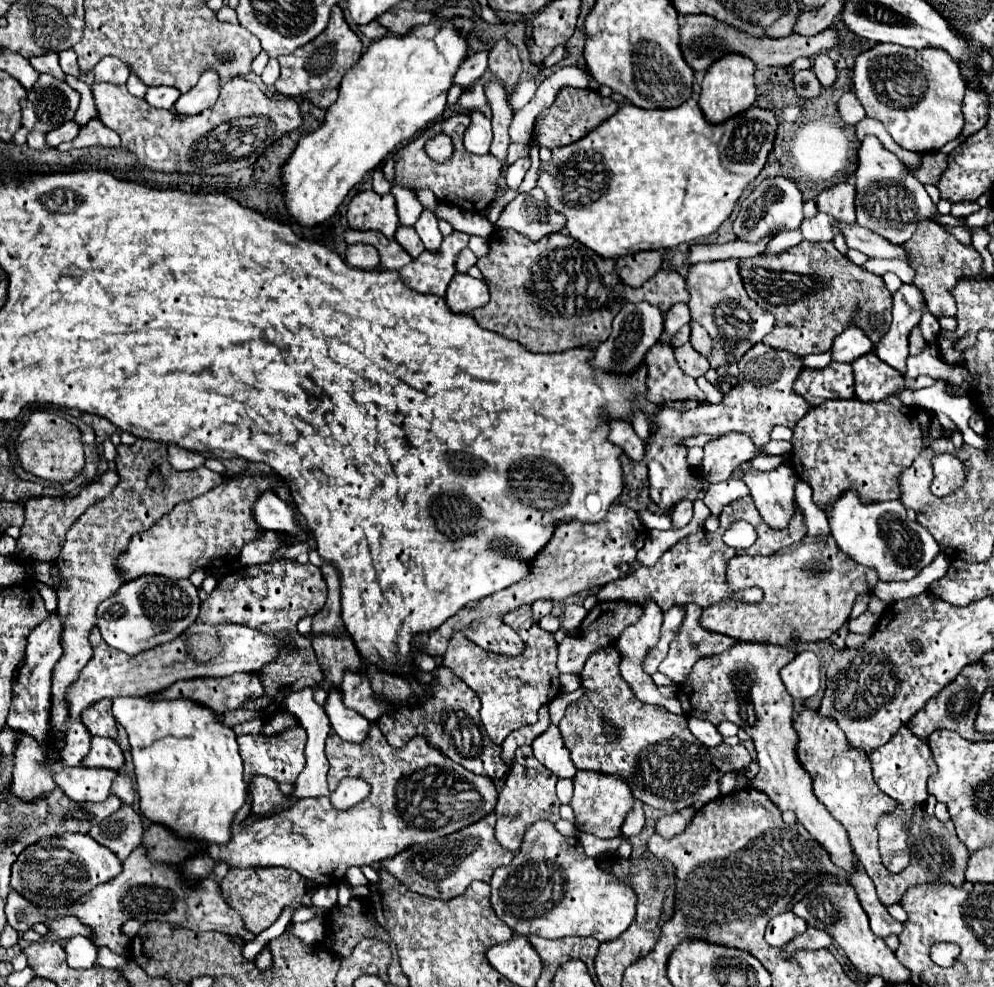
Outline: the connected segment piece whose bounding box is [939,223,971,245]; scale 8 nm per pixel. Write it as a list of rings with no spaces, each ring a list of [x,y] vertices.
[[[939,223],[947,233],[951,233],[959,243],[963,243],[963,245],[971,245],[971,233],[967,231],[967,229],[955,229],[955,227],[949,227],[949,225],[943,225],[943,223]]]

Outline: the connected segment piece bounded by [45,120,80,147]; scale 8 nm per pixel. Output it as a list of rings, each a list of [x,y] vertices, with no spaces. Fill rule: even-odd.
[[[67,121],[61,127],[57,127],[55,131],[45,133],[45,143],[49,147],[57,147],[59,143],[69,142],[71,139],[75,139],[79,130],[80,126],[75,121]]]

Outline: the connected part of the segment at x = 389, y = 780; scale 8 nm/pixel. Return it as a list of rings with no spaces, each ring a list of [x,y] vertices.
[[[371,723],[371,729],[367,733],[367,739],[363,743],[349,743],[339,739],[335,733],[327,737],[327,759],[329,759],[329,791],[335,791],[337,783],[343,777],[361,777],[367,783],[371,783],[371,793],[361,803],[353,805],[347,811],[339,811],[331,805],[329,797],[311,797],[311,799],[299,799],[295,807],[289,807],[287,811],[281,811],[277,815],[271,815],[267,819],[255,821],[249,827],[239,829],[233,833],[233,839],[229,845],[213,845],[209,847],[209,855],[219,861],[227,861],[231,867],[287,867],[303,875],[305,879],[315,881],[317,885],[333,885],[345,879],[345,871],[351,865],[375,865],[383,859],[389,859],[391,855],[397,855],[399,851],[427,843],[431,839],[451,835],[471,823],[477,823],[479,819],[487,817],[495,803],[497,803],[497,785],[493,779],[487,779],[483,775],[475,775],[461,767],[459,763],[447,759],[441,751],[435,751],[427,743],[425,737],[413,737],[407,745],[401,749],[391,747],[379,725]]]

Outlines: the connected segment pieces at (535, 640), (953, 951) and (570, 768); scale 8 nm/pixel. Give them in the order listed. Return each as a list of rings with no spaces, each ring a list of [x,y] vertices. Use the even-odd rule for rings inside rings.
[[[517,607],[503,615],[507,625],[511,625],[523,639],[525,651],[517,657],[487,653],[481,647],[473,645],[461,631],[453,631],[449,647],[441,657],[441,665],[451,669],[461,681],[465,681],[481,699],[481,723],[495,745],[501,745],[505,737],[523,727],[533,725],[537,721],[537,711],[551,703],[559,691],[559,669],[557,669],[557,641],[551,633],[543,631],[531,619],[531,607]]]
[[[937,943],[935,945],[935,963],[939,967],[951,967],[959,957],[959,947],[955,943]]]
[[[551,723],[547,727],[547,731],[533,741],[531,747],[535,751],[535,757],[549,771],[553,771],[559,777],[569,777],[569,779],[575,777],[575,765],[569,759],[569,751],[567,751],[567,747],[563,743],[563,737],[561,737],[557,725]]]

